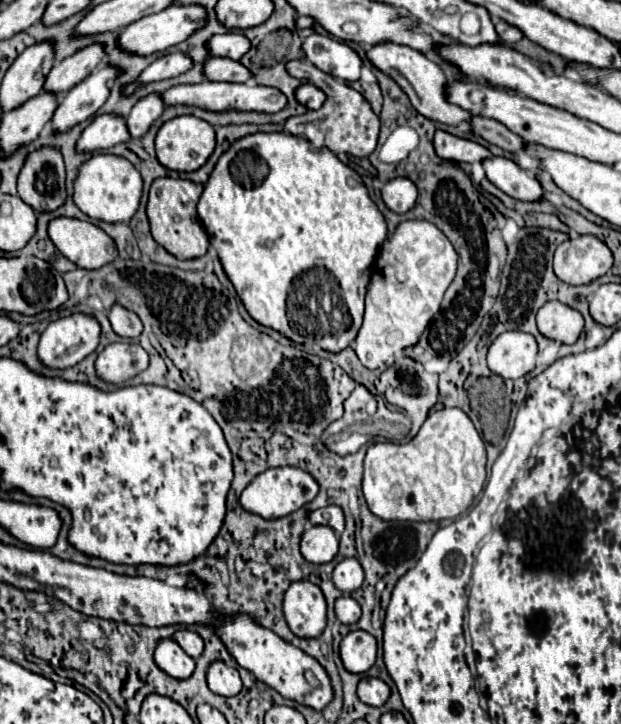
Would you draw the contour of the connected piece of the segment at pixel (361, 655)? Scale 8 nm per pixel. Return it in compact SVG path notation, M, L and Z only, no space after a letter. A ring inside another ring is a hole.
M364 630L350 632L340 642L340 658L348 672L364 674L372 668L376 660L376 640Z

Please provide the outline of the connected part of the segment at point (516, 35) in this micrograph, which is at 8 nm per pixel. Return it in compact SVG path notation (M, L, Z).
M496 20L496 30L500 32L500 36L502 36L504 42L518 42L520 38L524 38L524 34L518 28L508 26L508 24L502 24L500 20Z

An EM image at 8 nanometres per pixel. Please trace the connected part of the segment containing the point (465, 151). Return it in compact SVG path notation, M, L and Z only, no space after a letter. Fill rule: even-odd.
M436 130L434 148L442 160L452 160L452 162L470 162L472 164L472 162L482 162L484 158L492 156L490 150L484 148L482 144L478 144L474 140L458 138L444 130Z

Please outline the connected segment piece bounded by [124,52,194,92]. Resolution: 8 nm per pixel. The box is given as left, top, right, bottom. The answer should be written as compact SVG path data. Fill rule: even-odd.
M172 52L172 54L164 54L158 60L154 60L138 78L136 84L126 86L124 92L132 92L136 86L140 84L148 84L148 82L156 82L156 80L164 80L164 78L174 78L180 76L184 72L188 72L194 66L192 58L186 52Z

